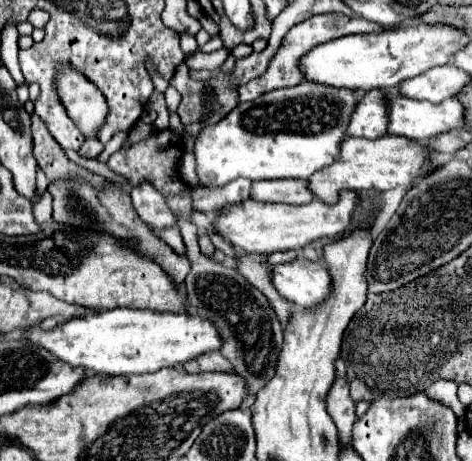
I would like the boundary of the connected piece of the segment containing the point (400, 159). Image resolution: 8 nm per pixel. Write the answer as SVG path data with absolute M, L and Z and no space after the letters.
M383 135L377 139L345 137L345 141L341 141L341 157L333 161L329 169L321 169L321 173L313 173L313 177L309 177L309 189L313 189L313 197L321 199L323 203L337 203L339 191L343 189L387 191L397 185L409 185L413 177L423 177L429 171L429 167L425 167L427 159L429 159L429 149L421 143L413 145L405 137L397 137L397 135Z

